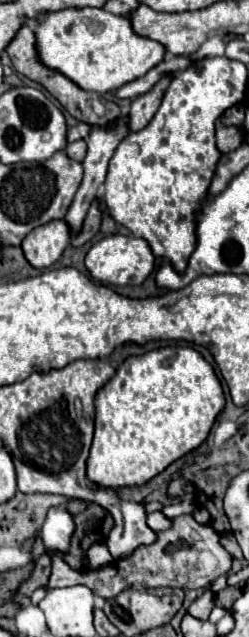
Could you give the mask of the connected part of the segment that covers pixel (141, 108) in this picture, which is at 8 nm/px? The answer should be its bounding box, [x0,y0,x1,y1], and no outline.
[129,74,171,130]

